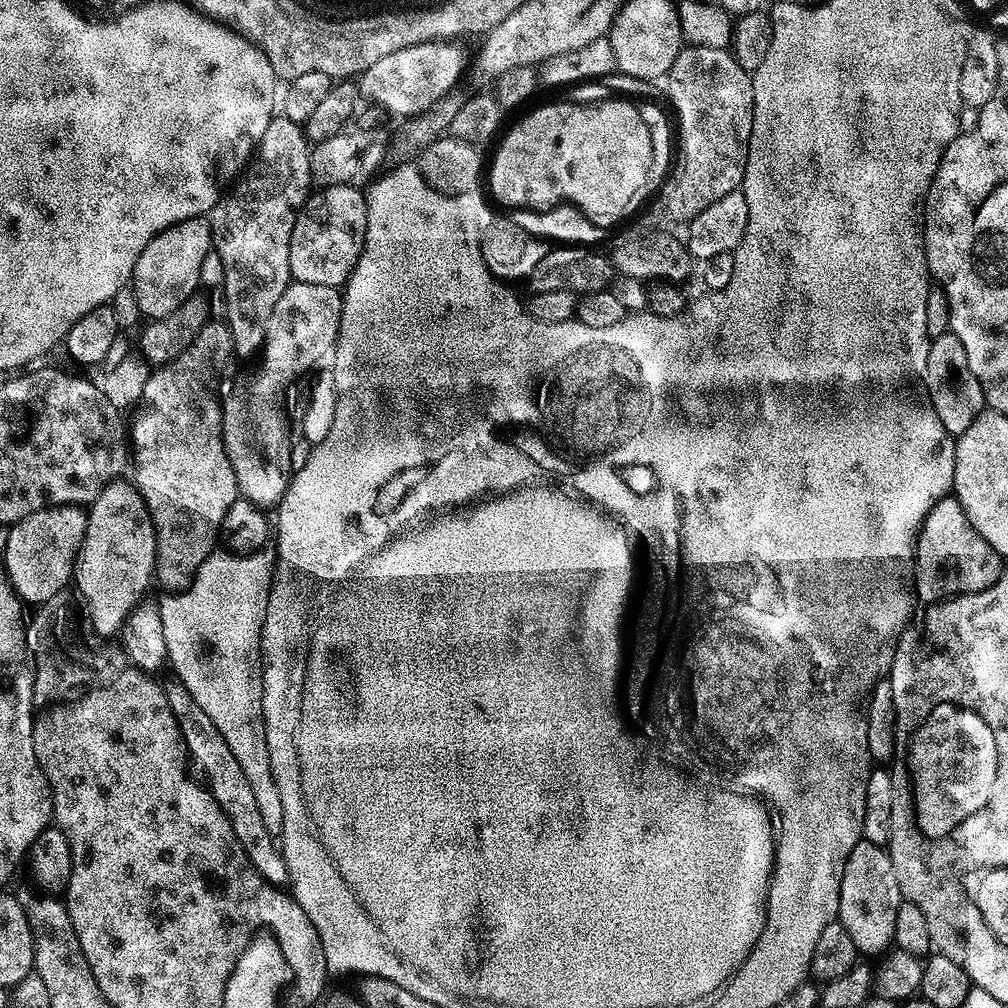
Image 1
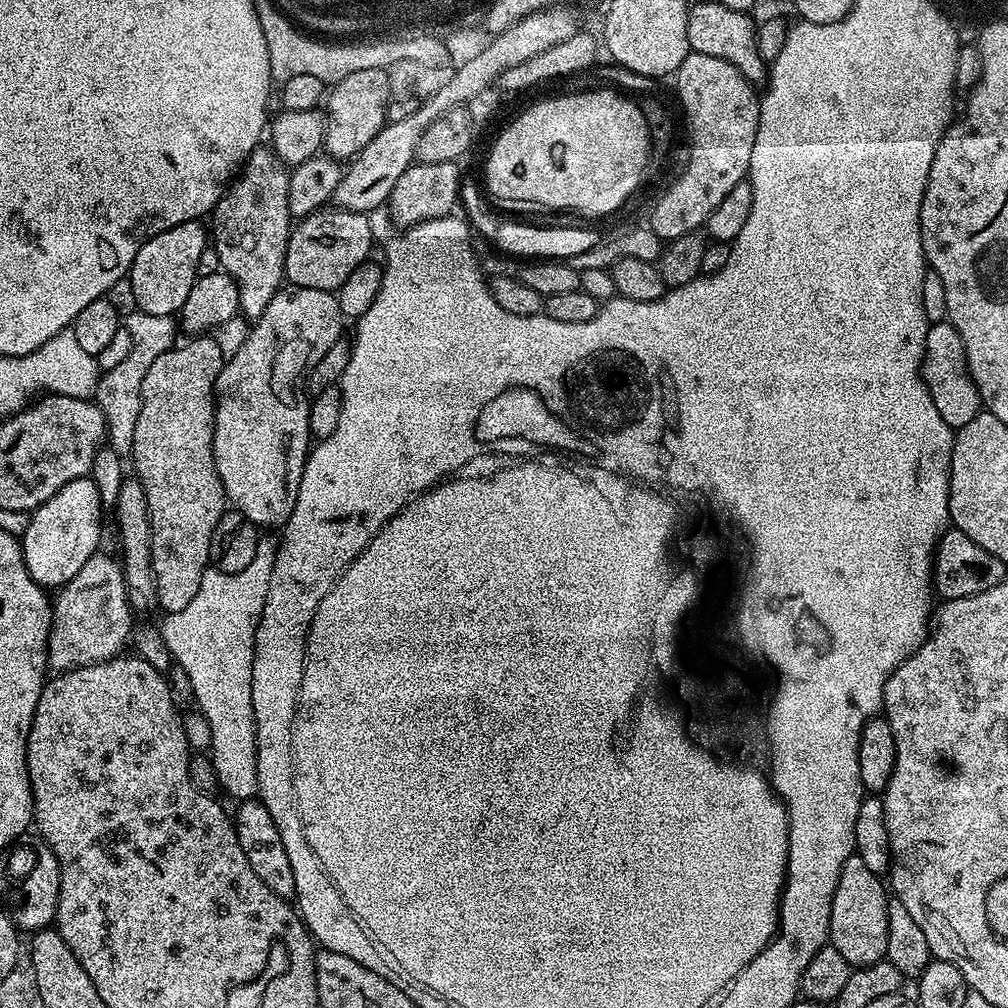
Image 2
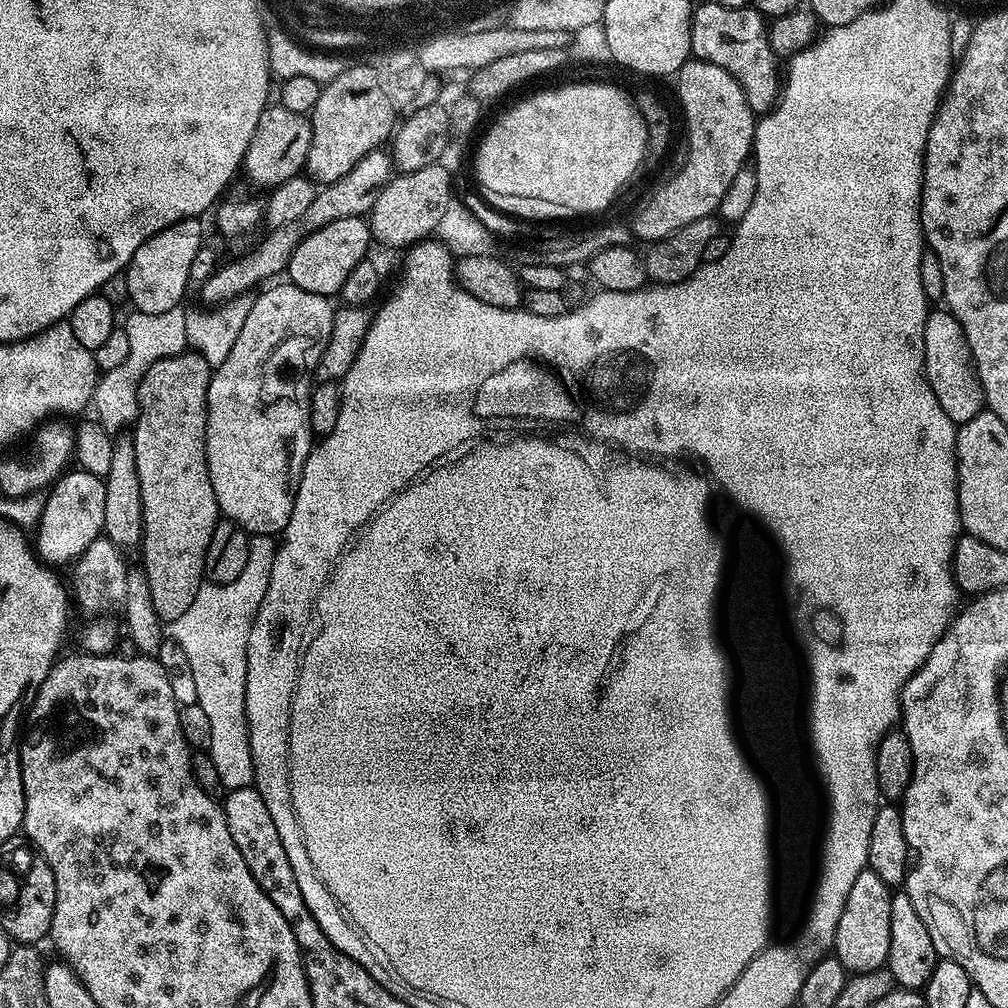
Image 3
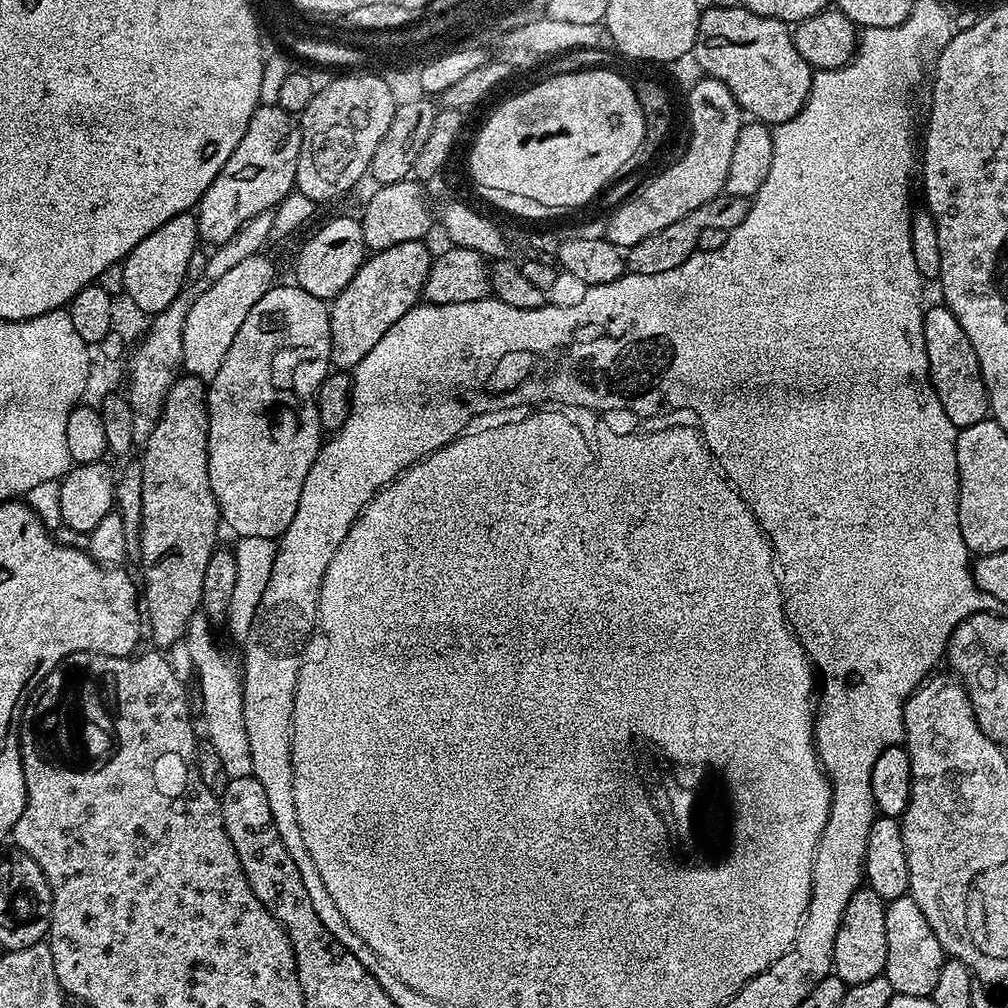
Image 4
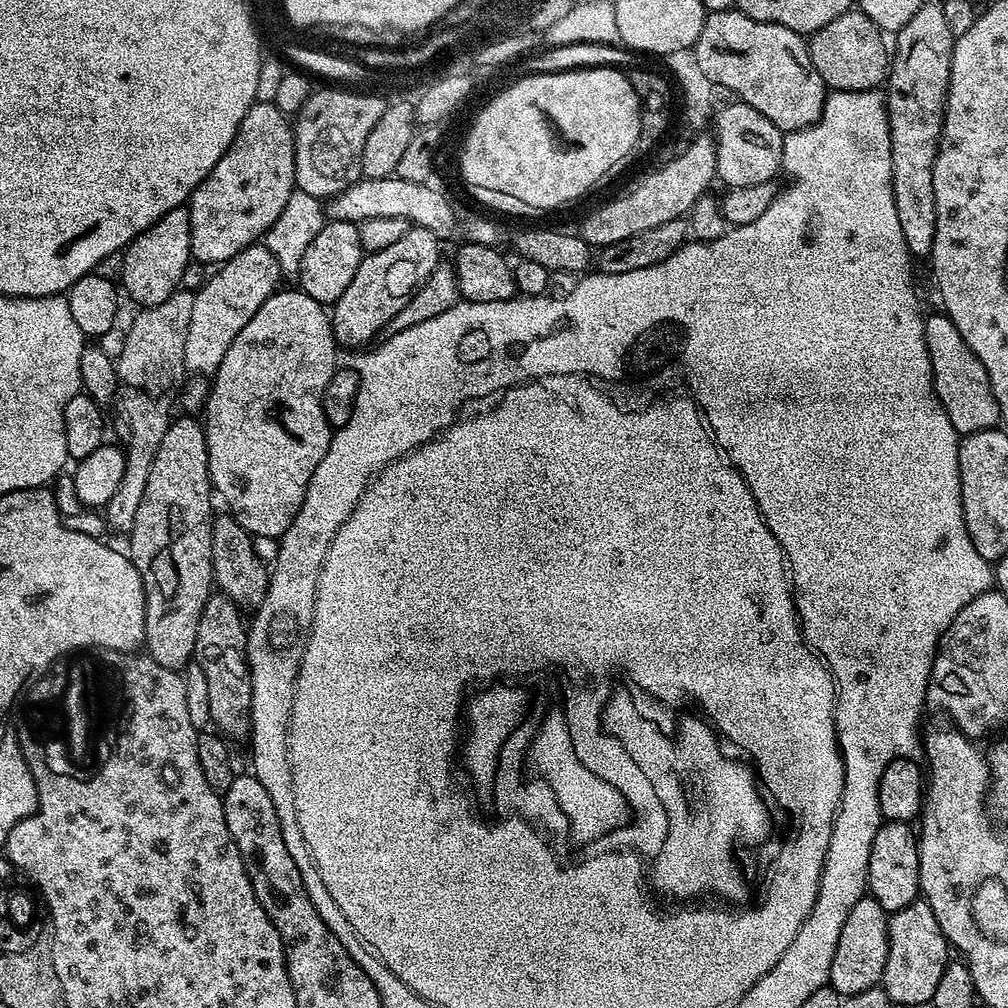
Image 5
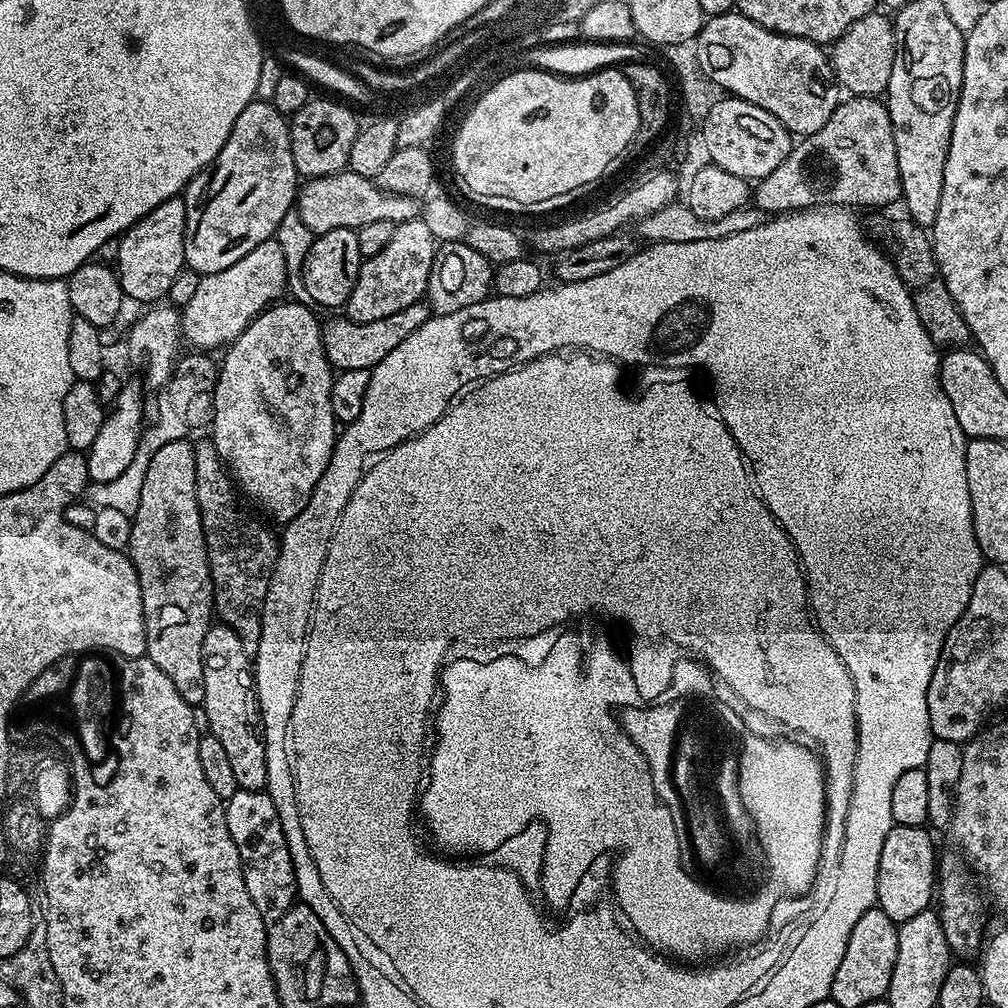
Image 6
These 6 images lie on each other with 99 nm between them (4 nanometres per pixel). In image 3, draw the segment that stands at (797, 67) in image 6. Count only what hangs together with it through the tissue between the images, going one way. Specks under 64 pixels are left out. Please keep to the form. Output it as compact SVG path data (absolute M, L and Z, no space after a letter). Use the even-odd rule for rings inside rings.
M718 2L697 3L692 14L692 56L722 66L742 86L746 102L757 114L771 112L782 91L782 68L776 65L778 57L768 41L768 29L765 17L751 6L726 10Z

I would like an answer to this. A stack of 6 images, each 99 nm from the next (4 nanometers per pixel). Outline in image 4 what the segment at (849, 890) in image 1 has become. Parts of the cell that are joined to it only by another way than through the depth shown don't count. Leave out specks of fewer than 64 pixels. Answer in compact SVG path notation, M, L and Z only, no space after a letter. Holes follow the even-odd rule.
M867 886L857 888L842 910L842 922L834 938L832 951L832 972L845 986L858 982L870 982L870 978L884 975L886 966L886 901L874 894Z

